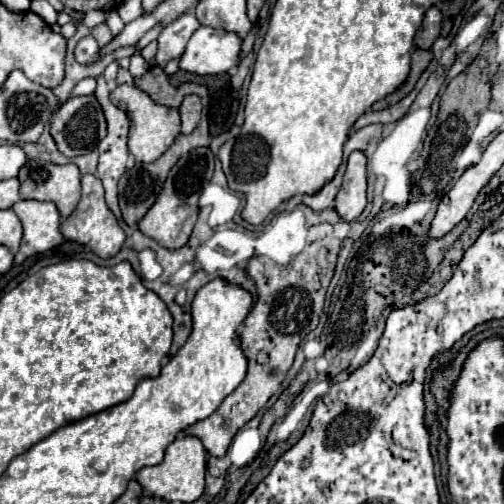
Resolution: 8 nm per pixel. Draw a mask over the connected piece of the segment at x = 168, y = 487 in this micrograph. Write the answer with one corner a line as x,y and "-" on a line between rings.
178,437
166,449
166,457
162,463
152,467
142,467
136,473
136,481
156,497
166,501
182,501
192,503
200,499
204,493
204,475
206,475
206,449
196,437

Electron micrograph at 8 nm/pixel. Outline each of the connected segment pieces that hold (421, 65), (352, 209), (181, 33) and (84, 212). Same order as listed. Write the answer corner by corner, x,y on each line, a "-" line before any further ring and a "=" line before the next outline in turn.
414,49
414,53
412,53
412,71
410,71
408,79
406,79
404,85
400,85
400,89
396,89
390,97
378,101
378,103
374,105
374,109
384,109
384,107
396,103
398,99
402,99
408,91
412,91
412,87
416,85
418,77
422,75
422,71
428,67
430,61
432,61
432,51
426,51
426,49
=
354,151
348,157
344,183
336,195
336,213
344,221
354,221
366,207
366,157
=
184,13
178,17
174,23
166,25
158,37
158,53
156,53
156,63
164,67
170,59
180,57
184,53
184,47
192,33
200,27
198,19
194,13
=
84,175
82,177
82,199
80,199
76,211
68,219
62,221
62,235
66,239
70,239
70,241
88,245
102,259
114,257
120,251
120,247
124,245
126,233
118,225
114,213
106,207
104,189
102,189
102,183
100,183
100,179
96,175

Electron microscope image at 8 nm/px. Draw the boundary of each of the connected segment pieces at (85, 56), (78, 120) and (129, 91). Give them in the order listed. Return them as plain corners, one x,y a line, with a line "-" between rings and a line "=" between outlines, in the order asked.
86,35
86,37
82,37
78,43
76,43
76,47
74,47
74,57
76,57
76,61
78,63
92,63
92,61
96,61
96,57
98,57
98,43
96,43
96,39
92,37
92,35
=
94,95
70,97
54,115
50,135
66,157
90,153
106,135
106,119
=
118,85
112,93
110,99
116,107
124,109
130,117
130,139
128,139
128,149
140,163
152,163
156,161
180,135
180,113
178,109
158,105
150,95
140,91
136,85

